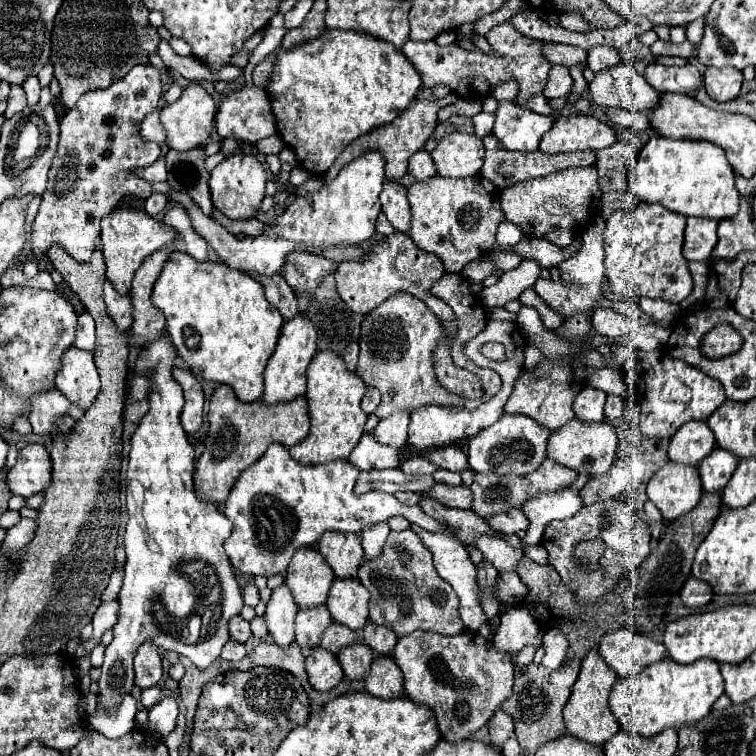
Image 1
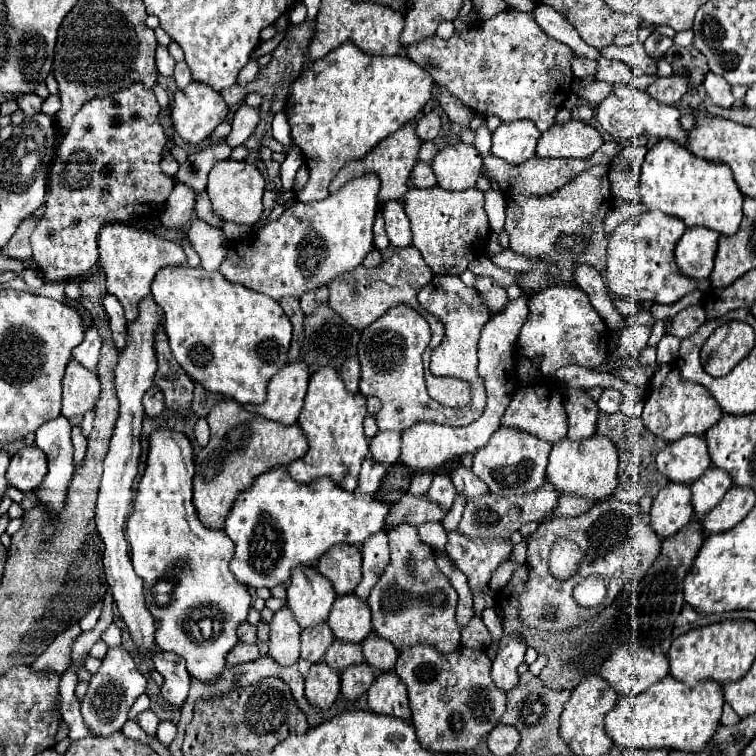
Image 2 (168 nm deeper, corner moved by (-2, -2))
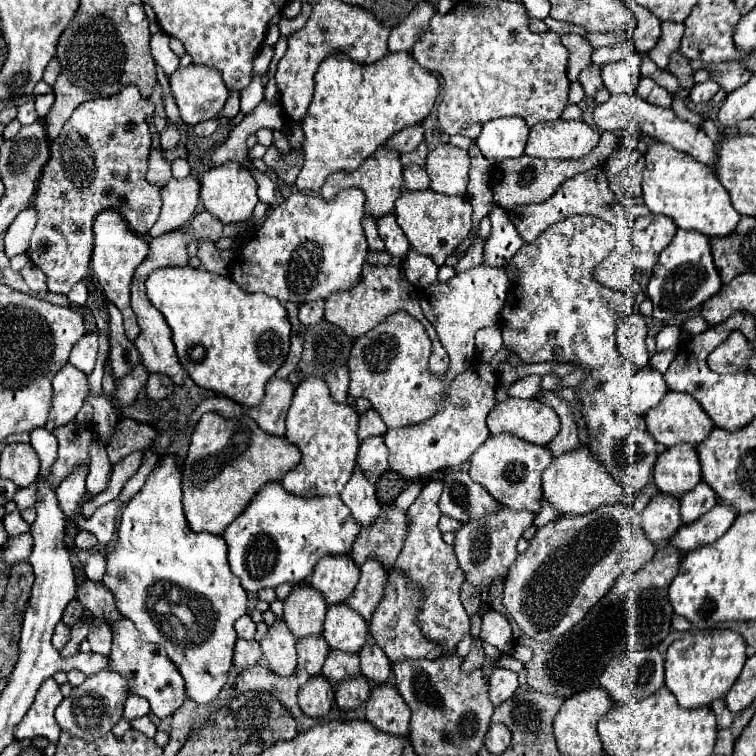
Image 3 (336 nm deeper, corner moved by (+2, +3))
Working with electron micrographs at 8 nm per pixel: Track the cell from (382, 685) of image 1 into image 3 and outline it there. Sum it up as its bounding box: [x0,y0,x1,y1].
[367,682,411,734]

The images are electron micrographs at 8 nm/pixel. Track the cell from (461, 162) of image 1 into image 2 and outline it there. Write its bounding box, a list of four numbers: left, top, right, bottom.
[433,143,483,191]

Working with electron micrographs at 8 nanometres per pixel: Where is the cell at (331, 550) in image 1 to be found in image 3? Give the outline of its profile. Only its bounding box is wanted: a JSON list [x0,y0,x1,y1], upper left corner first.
[311,554,359,604]

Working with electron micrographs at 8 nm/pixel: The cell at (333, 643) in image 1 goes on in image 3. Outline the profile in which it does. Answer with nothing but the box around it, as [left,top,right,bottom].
[323,650,359,684]

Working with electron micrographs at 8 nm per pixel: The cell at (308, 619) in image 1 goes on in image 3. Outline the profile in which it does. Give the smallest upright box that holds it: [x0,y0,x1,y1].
[297,634,329,676]

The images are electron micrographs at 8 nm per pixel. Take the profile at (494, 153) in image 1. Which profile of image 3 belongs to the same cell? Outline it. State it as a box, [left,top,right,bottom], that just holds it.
[493,132,617,210]

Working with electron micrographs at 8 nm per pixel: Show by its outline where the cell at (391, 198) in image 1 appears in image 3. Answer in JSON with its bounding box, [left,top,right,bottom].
[377,212,409,258]

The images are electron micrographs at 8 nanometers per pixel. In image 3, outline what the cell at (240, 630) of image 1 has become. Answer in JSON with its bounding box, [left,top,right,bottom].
[235,614,255,640]

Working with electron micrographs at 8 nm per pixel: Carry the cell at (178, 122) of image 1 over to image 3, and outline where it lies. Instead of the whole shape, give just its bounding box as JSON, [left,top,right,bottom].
[169,66,229,126]

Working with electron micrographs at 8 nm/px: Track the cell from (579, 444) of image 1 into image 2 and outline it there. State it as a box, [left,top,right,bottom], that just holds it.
[547,435,617,501]

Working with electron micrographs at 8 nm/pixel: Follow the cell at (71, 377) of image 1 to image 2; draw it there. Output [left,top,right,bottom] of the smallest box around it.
[61,359,101,427]

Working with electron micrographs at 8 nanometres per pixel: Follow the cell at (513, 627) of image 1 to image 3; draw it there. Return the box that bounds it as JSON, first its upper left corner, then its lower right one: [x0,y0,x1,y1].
[489,668,517,706]

